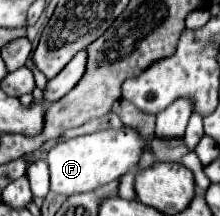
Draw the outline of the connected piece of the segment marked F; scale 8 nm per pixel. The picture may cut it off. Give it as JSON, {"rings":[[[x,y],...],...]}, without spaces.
{"rings":[[[131,128],[99,130],[87,136],[77,136],[67,142],[61,142],[53,146],[47,154],[49,172],[51,172],[51,192],[63,196],[93,192],[99,186],[105,186],[111,180],[133,170],[139,162],[141,150],[143,150],[143,140]]]}

